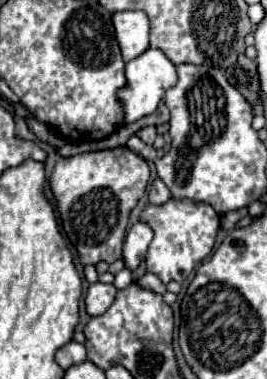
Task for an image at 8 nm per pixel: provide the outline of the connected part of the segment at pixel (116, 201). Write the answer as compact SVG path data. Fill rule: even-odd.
M127 147L81 153L57 161L55 169L51 171L49 185L57 201L63 231L77 247L79 261L83 265L95 265L97 261L113 263L121 259L129 213L145 193L149 175L151 171L147 161Z

